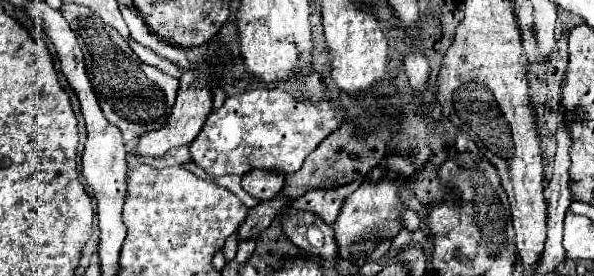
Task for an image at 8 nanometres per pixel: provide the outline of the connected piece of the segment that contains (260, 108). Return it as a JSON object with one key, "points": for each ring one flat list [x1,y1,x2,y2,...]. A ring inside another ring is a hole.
{"points":[[257,88,231,96,221,108,213,110,191,142,189,152,193,162,213,178,225,174,243,176,253,168,291,174,339,126,343,116,343,110,335,110,329,104,313,106,297,102,287,90]]}

